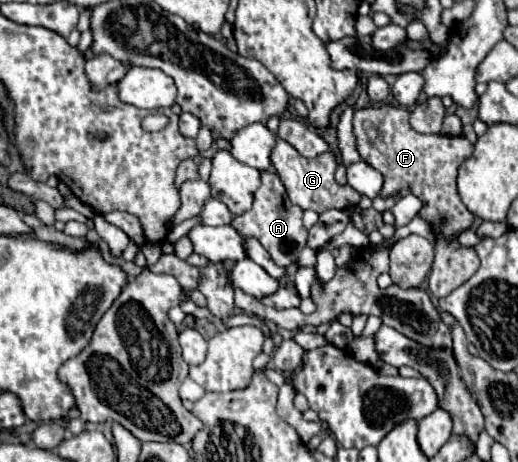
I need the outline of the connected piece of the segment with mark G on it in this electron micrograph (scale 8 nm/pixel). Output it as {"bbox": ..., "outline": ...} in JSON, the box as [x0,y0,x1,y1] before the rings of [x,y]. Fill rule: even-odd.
{"bbox":[271,139,361,213],"outline":[[[277,139],[273,153],[271,153],[271,163],[273,163],[277,175],[281,177],[289,199],[295,205],[299,205],[301,209],[313,209],[317,213],[323,213],[327,209],[345,209],[347,205],[355,205],[361,197],[353,187],[337,185],[337,181],[333,177],[337,163],[335,163],[335,157],[331,153],[323,153],[323,155],[317,155],[313,159],[305,159],[287,141]]]}

